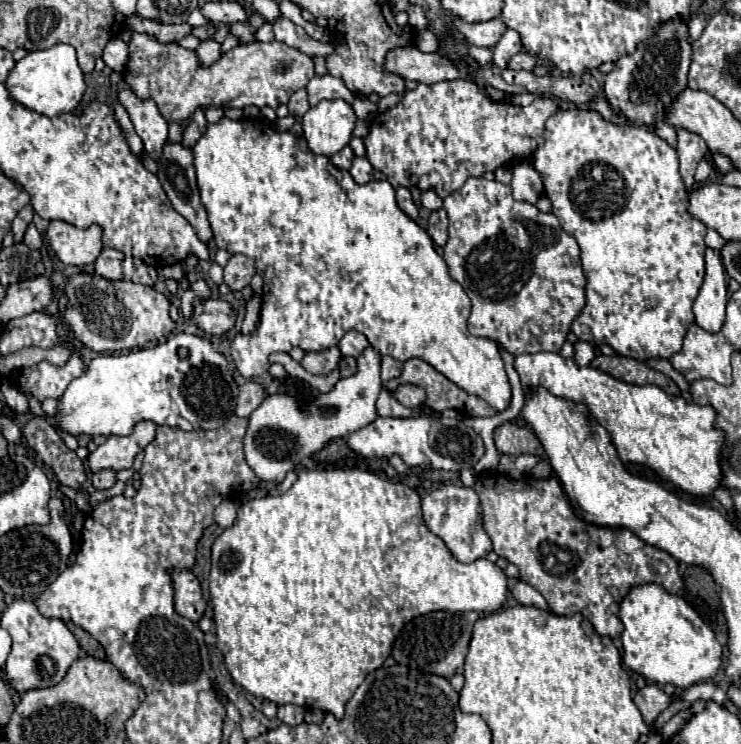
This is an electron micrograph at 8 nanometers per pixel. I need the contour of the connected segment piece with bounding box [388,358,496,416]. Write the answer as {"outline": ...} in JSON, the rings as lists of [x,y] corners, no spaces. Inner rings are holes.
{"outline":[[[420,358],[406,360],[402,374],[396,380],[388,382],[388,390],[396,392],[400,384],[414,384],[414,386],[424,388],[428,392],[426,406],[438,412],[454,408],[458,412],[472,414],[472,416],[494,416],[496,414],[496,410],[490,408],[482,398],[464,392],[462,388],[458,388],[454,382],[450,382],[446,376],[436,372],[428,362]]]}

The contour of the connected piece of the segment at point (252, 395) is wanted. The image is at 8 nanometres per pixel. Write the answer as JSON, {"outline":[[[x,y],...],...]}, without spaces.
{"outline":[[[246,382],[244,386],[240,386],[236,414],[248,418],[250,412],[254,412],[254,408],[258,408],[258,404],[262,404],[262,400],[264,400],[264,388],[256,382]]]}

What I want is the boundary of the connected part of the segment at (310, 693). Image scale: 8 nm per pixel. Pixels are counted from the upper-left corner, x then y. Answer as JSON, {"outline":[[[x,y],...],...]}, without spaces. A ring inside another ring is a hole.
{"outline":[[[334,468],[334,470],[300,470],[296,482],[278,496],[264,496],[244,502],[238,508],[238,516],[232,528],[224,530],[216,542],[212,544],[212,572],[210,572],[210,598],[214,612],[213,621],[216,624],[216,646],[224,656],[226,668],[234,682],[244,686],[250,694],[258,698],[266,698],[282,704],[296,704],[302,708],[318,708],[322,712],[334,714],[338,720],[344,718],[344,706],[352,698],[354,690],[364,682],[366,674],[374,672],[382,666],[382,662],[390,656],[392,642],[402,630],[406,622],[416,616],[448,610],[448,612],[468,612],[476,610],[482,614],[496,612],[506,602],[506,574],[486,558],[480,558],[472,564],[460,564],[452,558],[446,544],[428,530],[422,518],[420,496],[400,484],[380,478],[374,472],[360,470],[360,468]]]}

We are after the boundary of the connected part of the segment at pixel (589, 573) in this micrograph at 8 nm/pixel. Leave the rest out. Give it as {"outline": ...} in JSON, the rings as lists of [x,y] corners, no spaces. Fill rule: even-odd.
{"outline":[[[482,474],[476,478],[474,490],[480,498],[484,530],[494,544],[494,552],[520,568],[520,580],[534,586],[546,598],[550,612],[554,614],[572,616],[580,612],[592,622],[598,634],[618,640],[622,632],[622,622],[618,620],[618,604],[626,596],[630,586],[656,582],[672,594],[682,588],[678,562],[672,560],[668,552],[642,542],[634,532],[626,528],[606,528],[584,522],[572,512],[570,502],[554,476],[546,480],[510,480],[502,474]]]}

